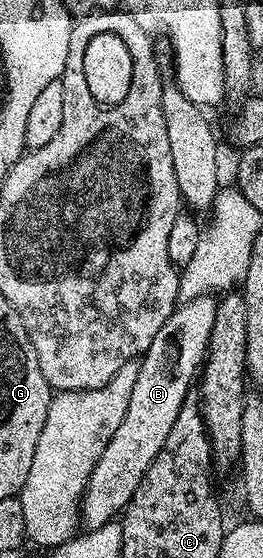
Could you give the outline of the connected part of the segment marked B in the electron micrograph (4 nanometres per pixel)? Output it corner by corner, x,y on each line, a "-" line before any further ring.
210,293
178,305
167,324
159,328
155,340
151,340
151,348
141,355
135,388
131,388
131,400
127,400
127,412
119,428
115,428
113,439
107,448
103,448
103,456
99,456
81,498
80,525
86,531
110,525
124,511
131,496
135,496
135,488
139,488
147,468
151,468
151,460
159,456
159,448
163,448
163,440
167,440
171,433
179,408
183,408
190,397
189,389
192,386
194,389
202,371
217,303
218,299

